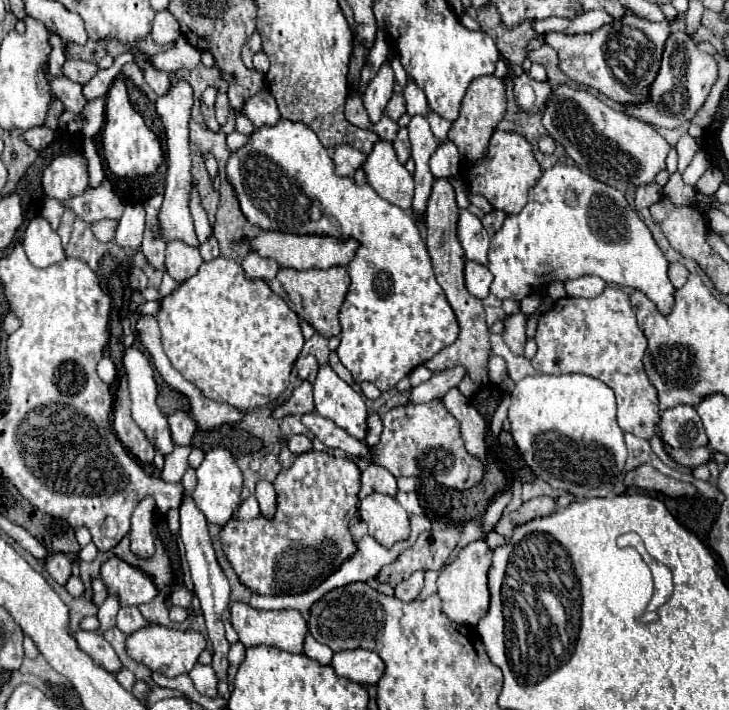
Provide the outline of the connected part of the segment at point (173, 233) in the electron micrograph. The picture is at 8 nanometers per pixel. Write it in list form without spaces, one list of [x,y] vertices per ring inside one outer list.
[[[178,79],[172,83],[170,91],[156,101],[156,111],[166,127],[166,145],[168,145],[168,173],[166,173],[166,187],[164,187],[164,203],[158,213],[158,229],[160,239],[172,241],[180,239],[190,245],[198,245],[194,223],[190,217],[188,201],[190,201],[190,185],[192,185],[192,159],[190,159],[190,141],[188,141],[188,123],[190,123],[190,111],[192,111],[192,87],[188,81]]]

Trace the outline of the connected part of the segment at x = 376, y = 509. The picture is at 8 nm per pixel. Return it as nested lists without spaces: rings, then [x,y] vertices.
[[[370,493],[358,505],[360,519],[368,523],[368,533],[384,547],[392,547],[396,541],[408,539],[410,523],[404,507],[390,495]]]

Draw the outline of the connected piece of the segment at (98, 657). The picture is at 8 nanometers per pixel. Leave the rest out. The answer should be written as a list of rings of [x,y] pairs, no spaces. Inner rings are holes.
[[[74,631],[70,635],[76,639],[78,649],[84,651],[88,657],[92,657],[92,661],[98,667],[106,669],[112,675],[122,671],[122,663],[118,659],[116,651],[112,649],[112,645],[104,639],[104,635],[96,633],[96,631]]]

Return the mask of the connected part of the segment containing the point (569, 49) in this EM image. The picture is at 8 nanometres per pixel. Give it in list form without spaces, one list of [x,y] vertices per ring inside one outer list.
[[[624,15],[622,19],[614,19],[588,35],[546,33],[546,43],[558,51],[560,71],[576,83],[598,89],[618,103],[642,103],[648,99],[650,83],[658,73],[662,47],[670,35],[672,21],[674,19],[652,23],[636,15]]]

